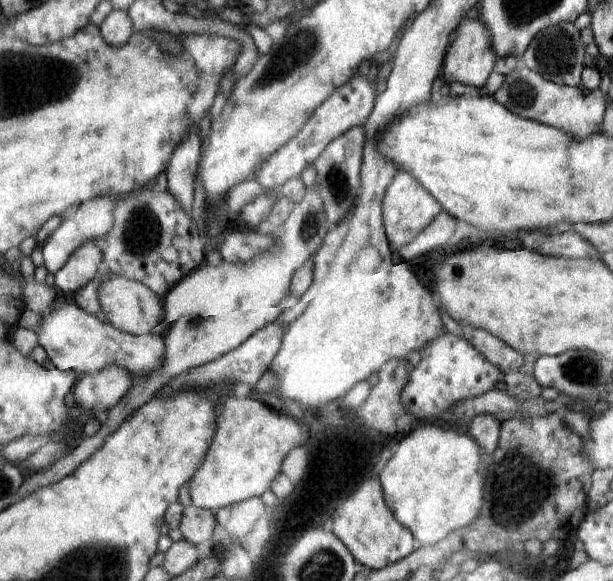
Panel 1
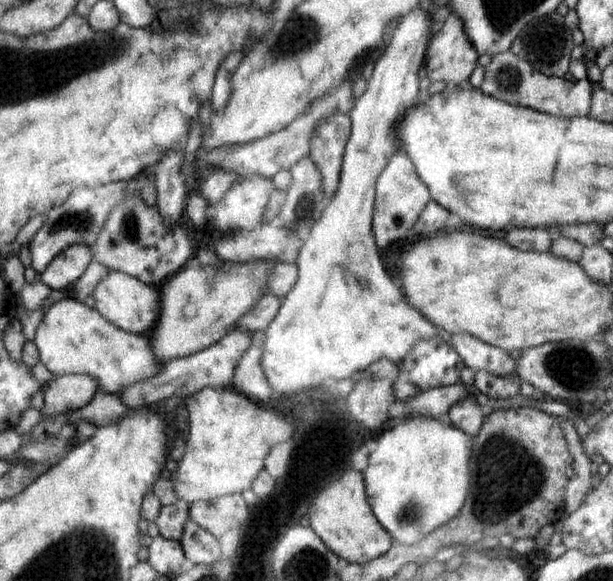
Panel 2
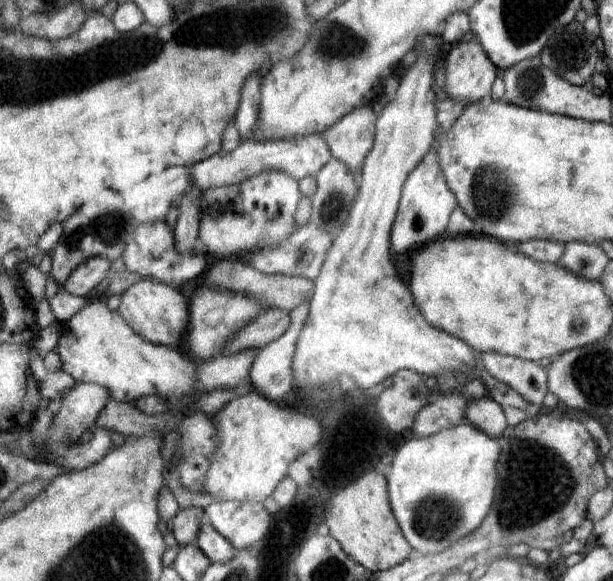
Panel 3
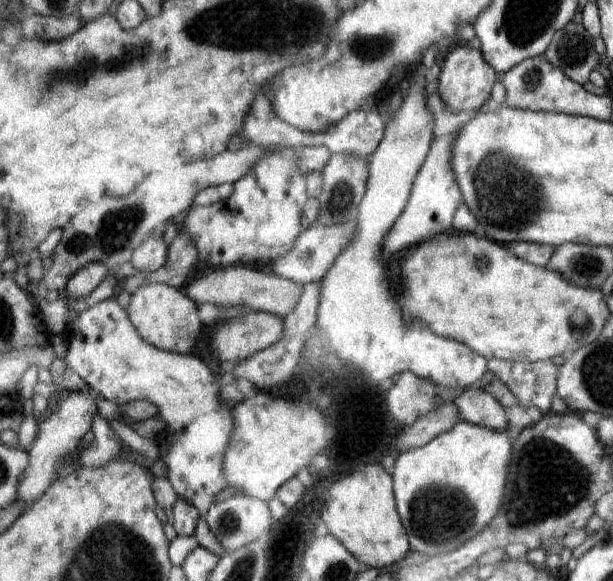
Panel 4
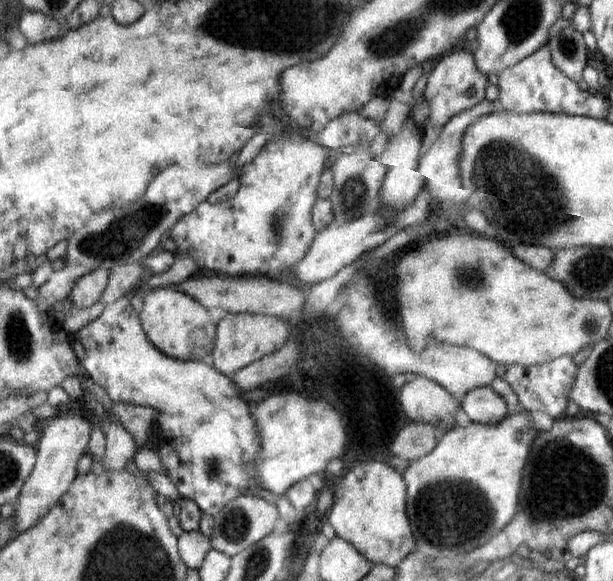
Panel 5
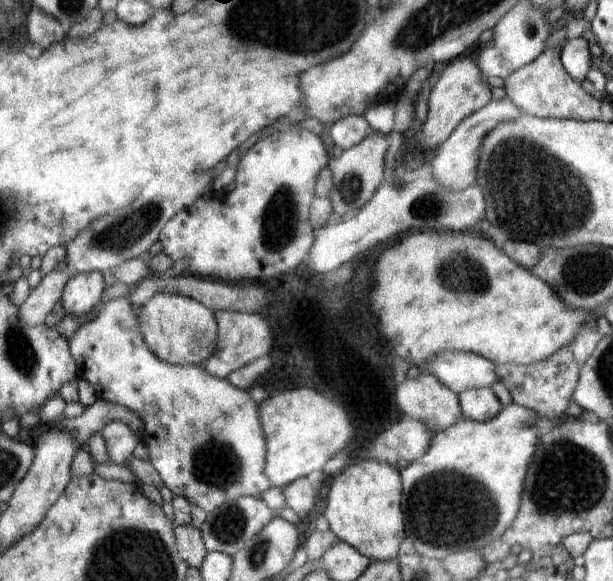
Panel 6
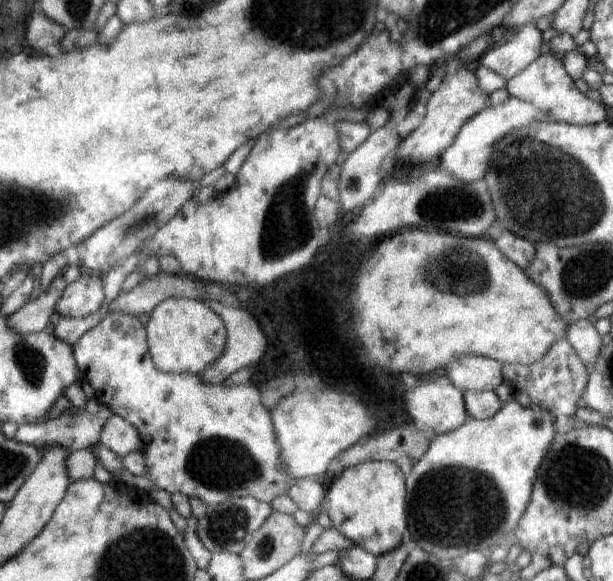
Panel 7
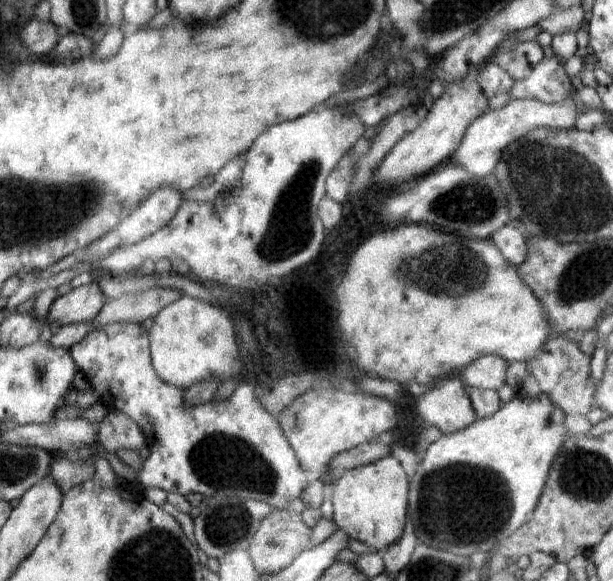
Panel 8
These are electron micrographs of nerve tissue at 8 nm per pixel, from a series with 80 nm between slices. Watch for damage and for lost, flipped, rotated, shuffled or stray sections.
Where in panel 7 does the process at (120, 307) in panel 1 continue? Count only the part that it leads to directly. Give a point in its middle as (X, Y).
(185, 336)

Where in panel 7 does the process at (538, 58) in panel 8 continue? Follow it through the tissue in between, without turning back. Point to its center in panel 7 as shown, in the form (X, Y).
(509, 59)

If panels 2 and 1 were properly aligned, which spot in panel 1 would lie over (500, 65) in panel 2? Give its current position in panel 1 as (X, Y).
(515, 75)

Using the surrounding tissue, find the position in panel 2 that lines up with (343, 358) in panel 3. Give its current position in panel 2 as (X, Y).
(324, 351)

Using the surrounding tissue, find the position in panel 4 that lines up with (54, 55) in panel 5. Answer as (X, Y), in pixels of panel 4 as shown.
(60, 56)

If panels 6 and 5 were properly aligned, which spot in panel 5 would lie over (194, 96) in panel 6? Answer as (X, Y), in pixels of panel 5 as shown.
(188, 95)

